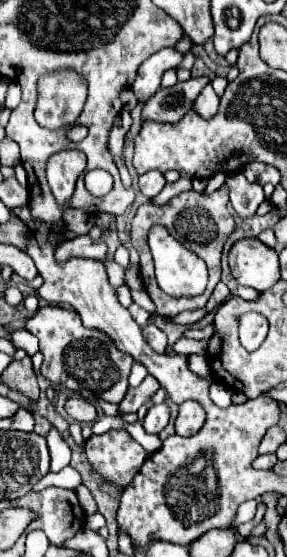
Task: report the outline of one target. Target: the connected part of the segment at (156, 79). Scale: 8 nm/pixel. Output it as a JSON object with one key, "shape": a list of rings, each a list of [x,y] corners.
{"shape":[[[162,48],[160,52],[156,52],[148,60],[144,60],[144,64],[140,64],[136,80],[132,82],[130,90],[136,94],[138,100],[152,98],[156,94],[156,90],[160,88],[162,74],[170,68],[178,68],[182,58],[184,56],[180,52],[176,52],[174,48]]]}

